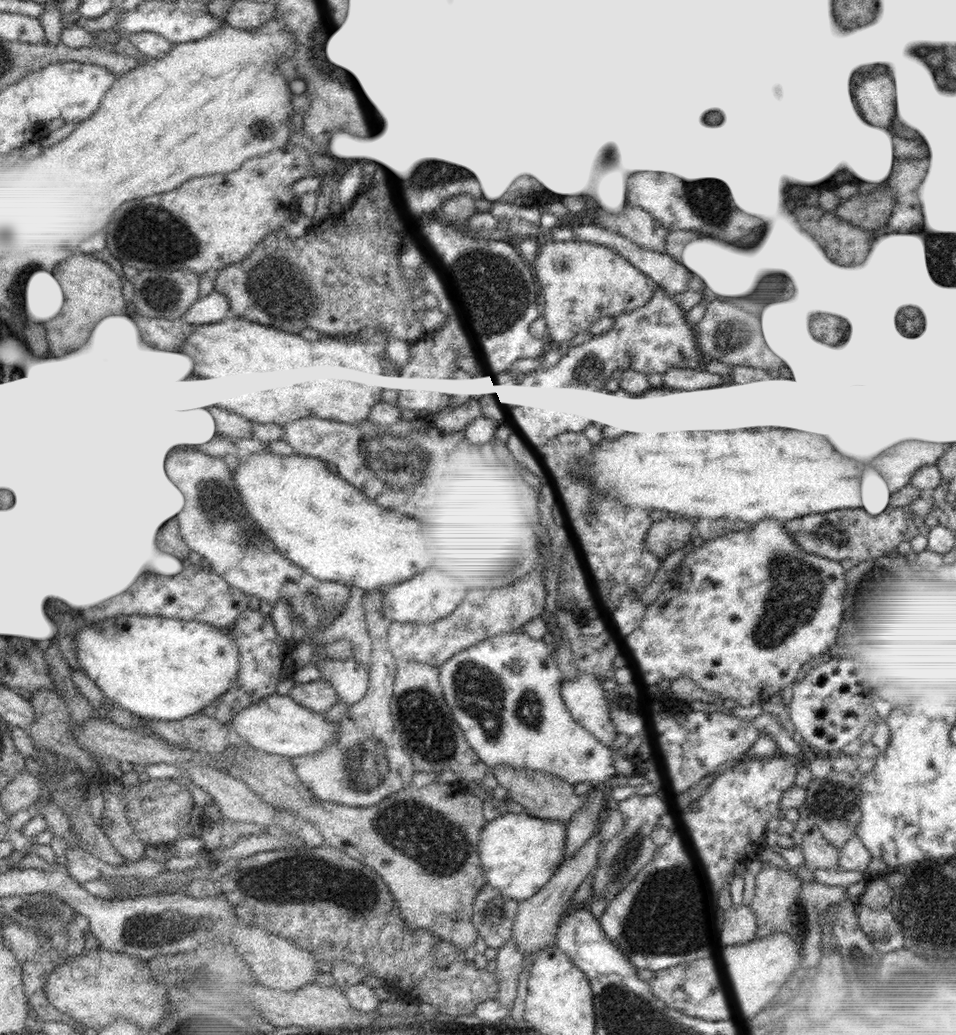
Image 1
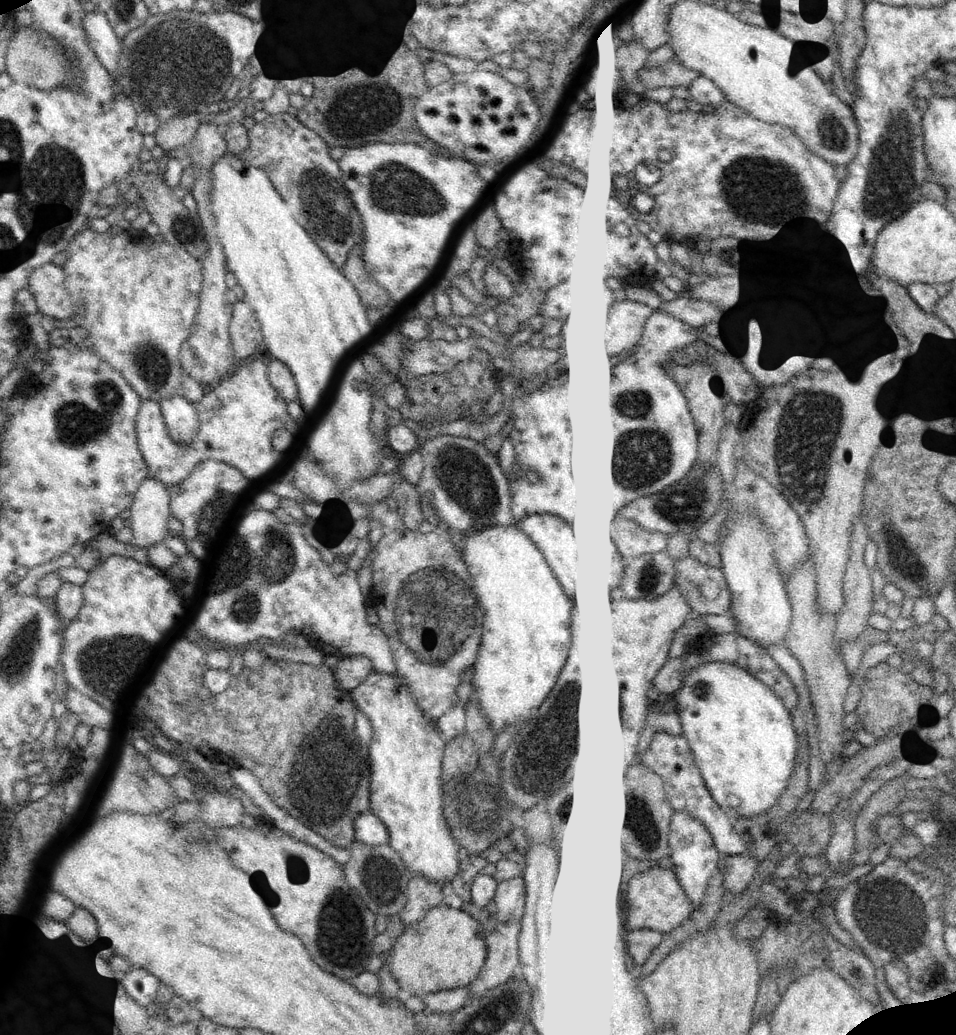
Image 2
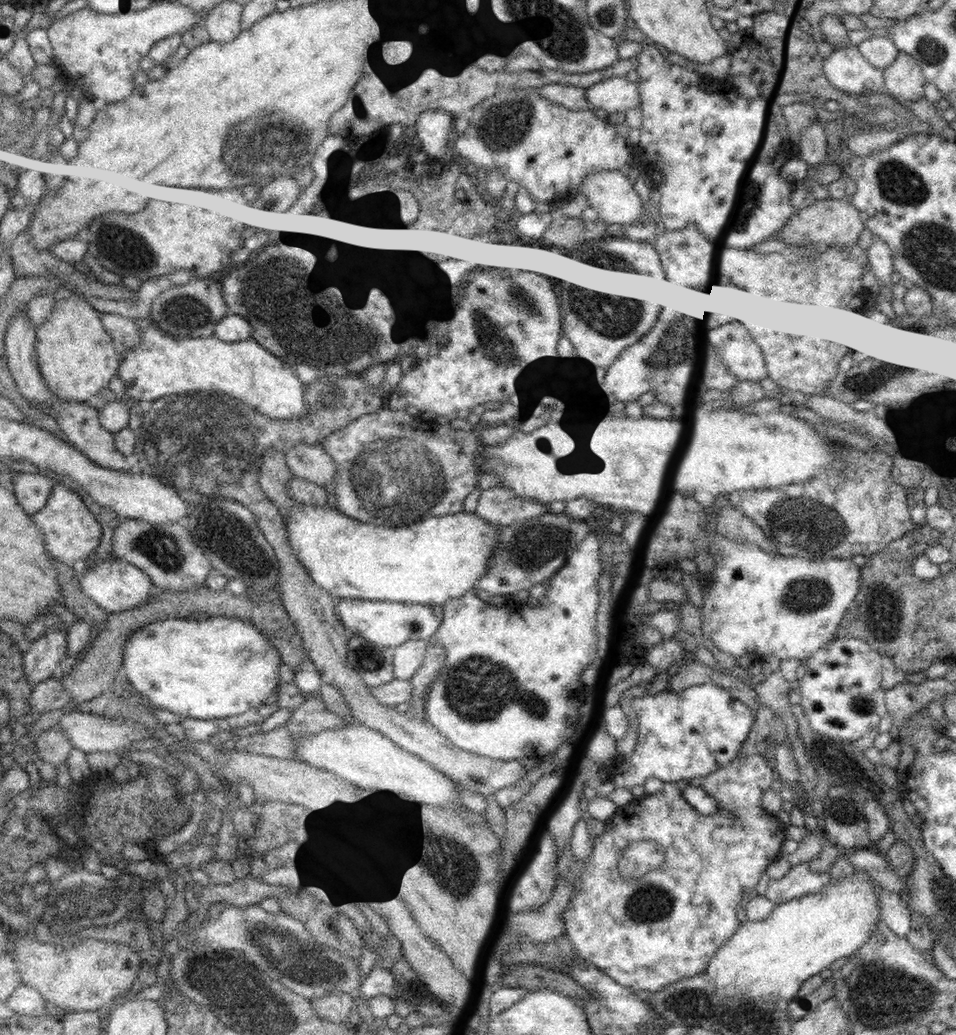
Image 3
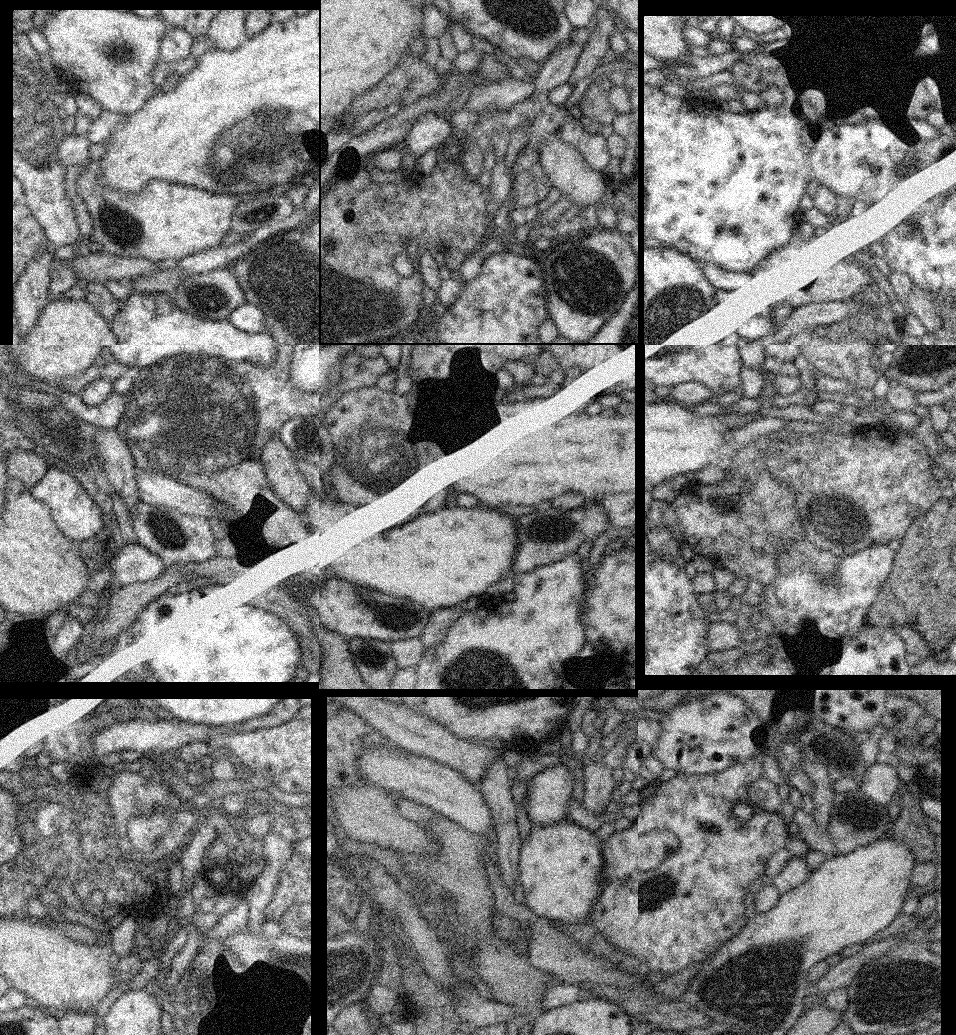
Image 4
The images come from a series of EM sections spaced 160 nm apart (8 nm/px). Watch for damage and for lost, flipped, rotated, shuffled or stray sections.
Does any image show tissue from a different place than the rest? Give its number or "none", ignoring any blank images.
none

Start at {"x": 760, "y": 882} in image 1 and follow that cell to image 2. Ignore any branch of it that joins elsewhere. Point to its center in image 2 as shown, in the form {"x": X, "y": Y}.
{"x": 671, "y": 74}

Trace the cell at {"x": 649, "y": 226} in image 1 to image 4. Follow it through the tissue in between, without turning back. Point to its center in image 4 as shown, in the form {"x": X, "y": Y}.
{"x": 565, "y": 169}

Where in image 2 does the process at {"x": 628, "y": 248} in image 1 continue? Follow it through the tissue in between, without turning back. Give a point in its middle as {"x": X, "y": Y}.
{"x": 183, "y": 419}

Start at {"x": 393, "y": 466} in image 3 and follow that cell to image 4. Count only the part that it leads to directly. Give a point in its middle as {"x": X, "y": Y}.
{"x": 380, "y": 450}

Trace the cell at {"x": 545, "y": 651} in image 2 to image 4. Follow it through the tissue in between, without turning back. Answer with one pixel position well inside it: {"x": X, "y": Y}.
{"x": 447, "y": 555}

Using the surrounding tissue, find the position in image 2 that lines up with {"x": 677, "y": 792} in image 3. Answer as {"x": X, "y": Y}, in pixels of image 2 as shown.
{"x": 629, "y": 201}

